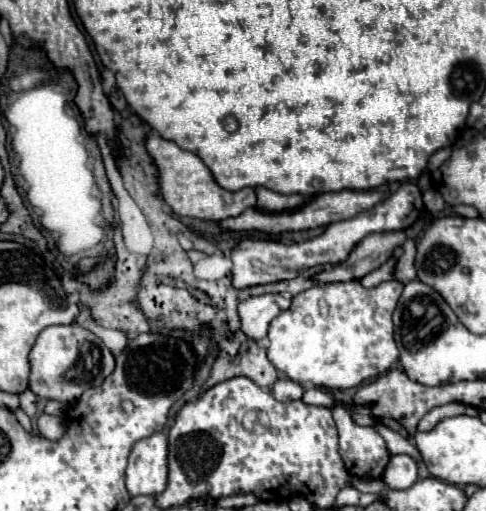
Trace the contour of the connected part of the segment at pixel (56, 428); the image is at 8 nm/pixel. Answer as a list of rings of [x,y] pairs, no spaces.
[[[41,414],[37,418],[37,430],[39,430],[41,436],[45,436],[49,440],[59,440],[59,436],[63,436],[63,432],[65,432],[65,424],[57,416]]]

